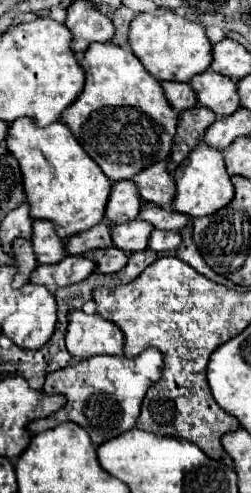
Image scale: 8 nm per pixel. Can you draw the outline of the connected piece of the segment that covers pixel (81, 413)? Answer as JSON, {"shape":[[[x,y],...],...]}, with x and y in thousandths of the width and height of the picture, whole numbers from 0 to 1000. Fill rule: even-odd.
{"shape":[[[590,706],[526,730],[502,722],[367,722],[319,730],[311,738],[199,755],[183,763],[175,795],[255,799],[271,807],[263,824],[223,836],[223,860],[287,852],[359,880],[382,905],[398,905],[422,892],[446,892],[534,868],[582,791],[637,771],[645,751],[653,722],[629,706]]]}

